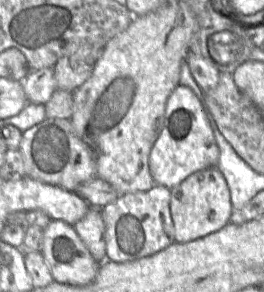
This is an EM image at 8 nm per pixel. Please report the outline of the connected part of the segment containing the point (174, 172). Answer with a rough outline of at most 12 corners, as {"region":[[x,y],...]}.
{"region":[[179,84],[149,155],[171,189],[216,166],[219,148],[200,101]]}

